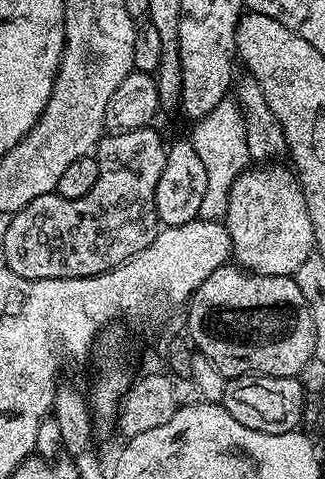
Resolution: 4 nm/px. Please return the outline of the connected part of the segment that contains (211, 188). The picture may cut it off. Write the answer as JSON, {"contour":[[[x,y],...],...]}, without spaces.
{"contour":[[[234,98],[223,99],[204,119],[194,124],[195,132],[189,135],[191,143],[197,149],[197,157],[205,165],[205,197],[201,197],[199,218],[222,220],[227,213],[227,198],[235,178],[248,170],[247,134],[243,124],[243,113]]]}

